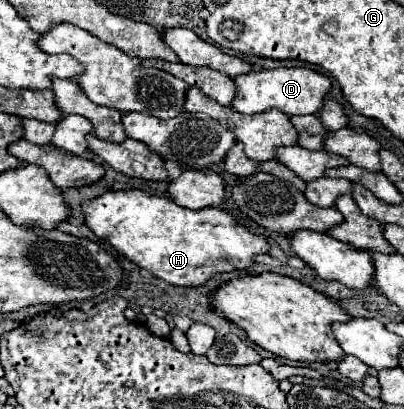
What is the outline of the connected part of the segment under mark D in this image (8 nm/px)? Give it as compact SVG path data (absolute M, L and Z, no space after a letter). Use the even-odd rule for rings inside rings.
M279 67L279 69L261 69L249 71L233 79L237 87L237 95L229 107L237 109L239 113L253 115L265 109L279 109L287 115L309 115L321 109L323 97L331 87L331 81L313 69L307 67Z

